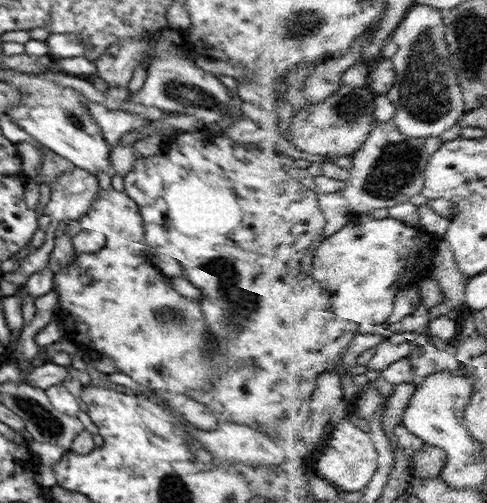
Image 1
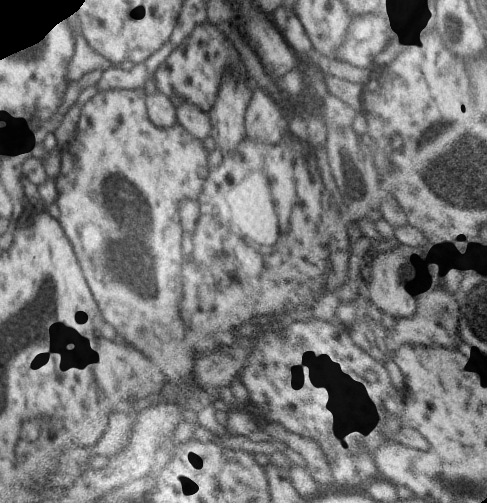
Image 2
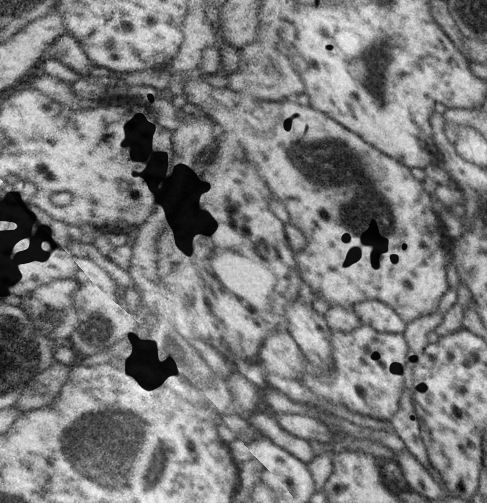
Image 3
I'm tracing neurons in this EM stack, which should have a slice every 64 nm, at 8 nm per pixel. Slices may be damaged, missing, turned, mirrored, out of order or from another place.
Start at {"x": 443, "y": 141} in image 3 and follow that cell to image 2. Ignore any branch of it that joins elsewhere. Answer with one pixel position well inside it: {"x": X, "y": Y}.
{"x": 8, "y": 170}

